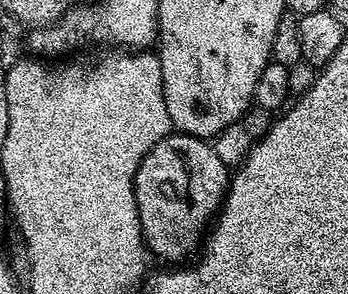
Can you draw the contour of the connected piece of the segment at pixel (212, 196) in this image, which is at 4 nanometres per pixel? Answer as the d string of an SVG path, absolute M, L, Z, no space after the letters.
M173 131L168 137L159 139L159 143L155 143L151 151L147 151L143 163L139 163L139 171L133 177L141 234L145 236L145 245L149 248L150 254L154 258L162 257L163 260L169 261L165 263L188 262L185 260L189 256L192 258L202 248L203 238L211 222L221 212L230 180L231 169L223 163L214 146L206 138Z

